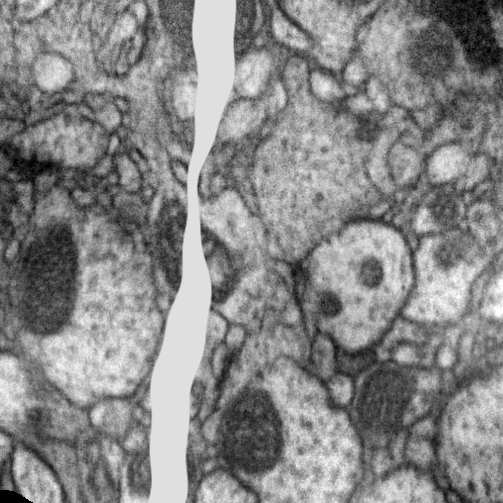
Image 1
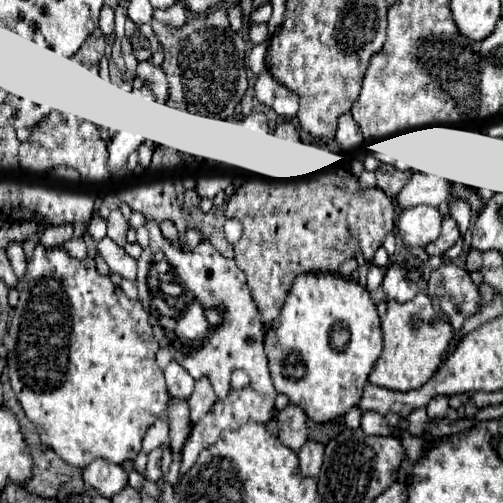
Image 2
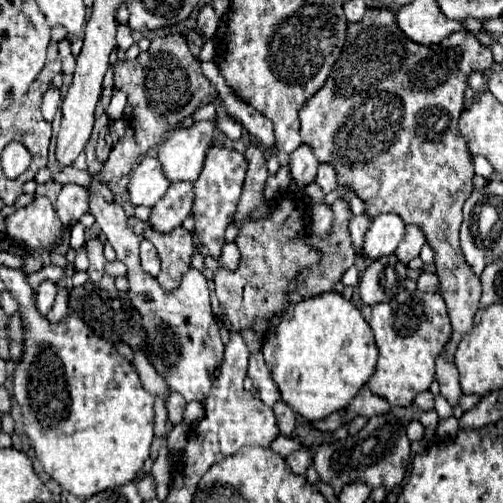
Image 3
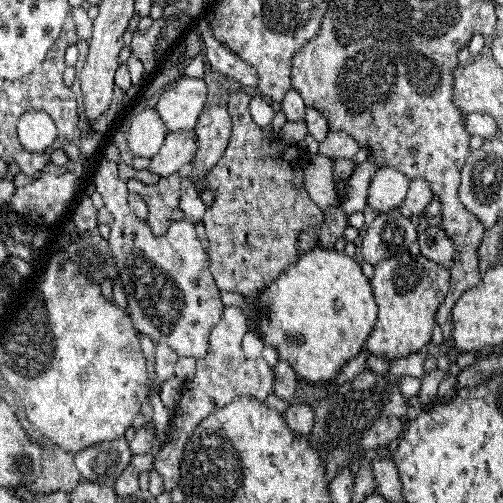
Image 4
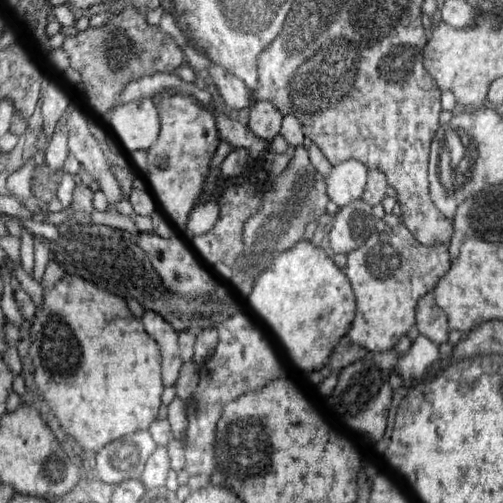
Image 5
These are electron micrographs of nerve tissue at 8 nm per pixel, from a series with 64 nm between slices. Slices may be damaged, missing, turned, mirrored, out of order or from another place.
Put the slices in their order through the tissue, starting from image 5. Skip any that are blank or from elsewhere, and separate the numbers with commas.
5, 3, 4, 1, 2

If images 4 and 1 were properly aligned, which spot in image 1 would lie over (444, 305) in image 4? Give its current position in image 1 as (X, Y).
(485, 280)

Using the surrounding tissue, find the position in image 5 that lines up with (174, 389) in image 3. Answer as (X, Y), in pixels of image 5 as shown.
(179, 328)

